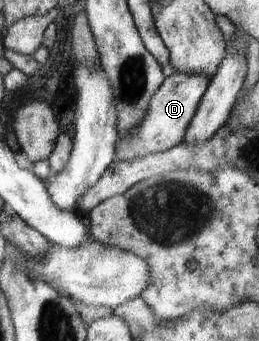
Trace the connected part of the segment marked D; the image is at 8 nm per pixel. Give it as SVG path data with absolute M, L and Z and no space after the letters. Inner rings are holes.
M178 71L167 78L152 101L150 112L148 112L144 124L138 126L132 134L121 136L119 139L120 158L126 162L134 162L140 158L148 158L152 154L160 154L175 149L184 143L212 80L213 78L208 78L208 74L190 76Z

